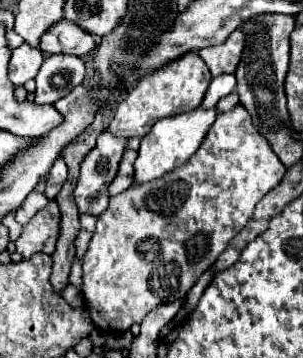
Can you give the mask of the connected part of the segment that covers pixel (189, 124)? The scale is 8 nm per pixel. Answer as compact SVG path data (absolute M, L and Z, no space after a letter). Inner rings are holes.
M197 108L197 110L185 112L181 116L173 116L173 118L165 118L161 122L155 122L153 130L141 140L139 156L135 160L135 182L143 184L149 180L155 180L155 178L167 174L169 170L181 166L183 162L187 162L201 146L205 134L213 126L217 114L219 112L215 108L209 108L209 110Z

